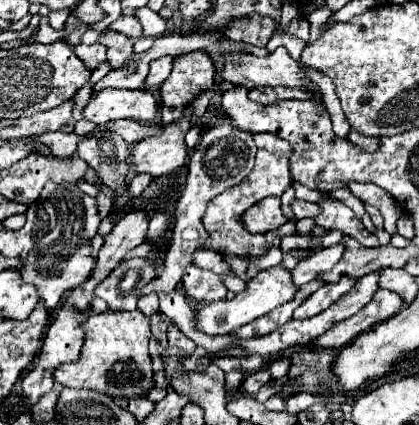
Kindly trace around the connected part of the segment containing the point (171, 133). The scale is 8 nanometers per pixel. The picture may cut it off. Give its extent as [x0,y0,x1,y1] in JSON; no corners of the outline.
[131,118,199,178]

